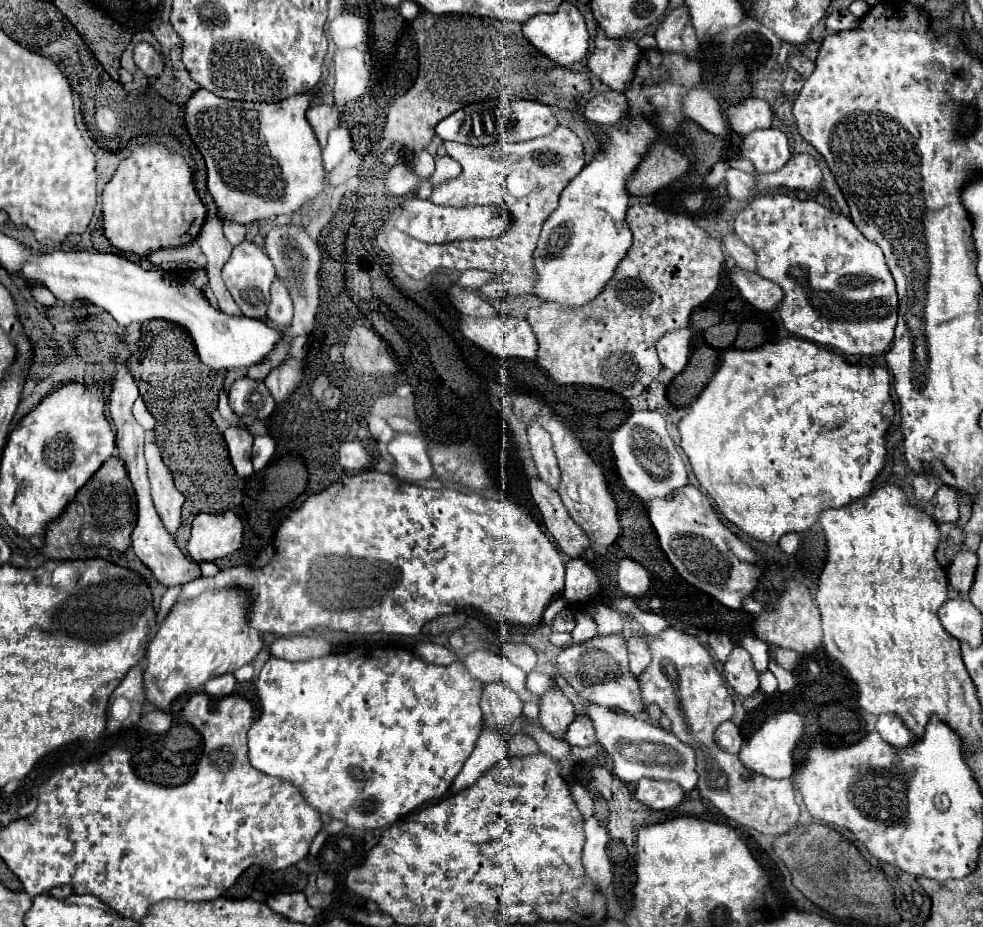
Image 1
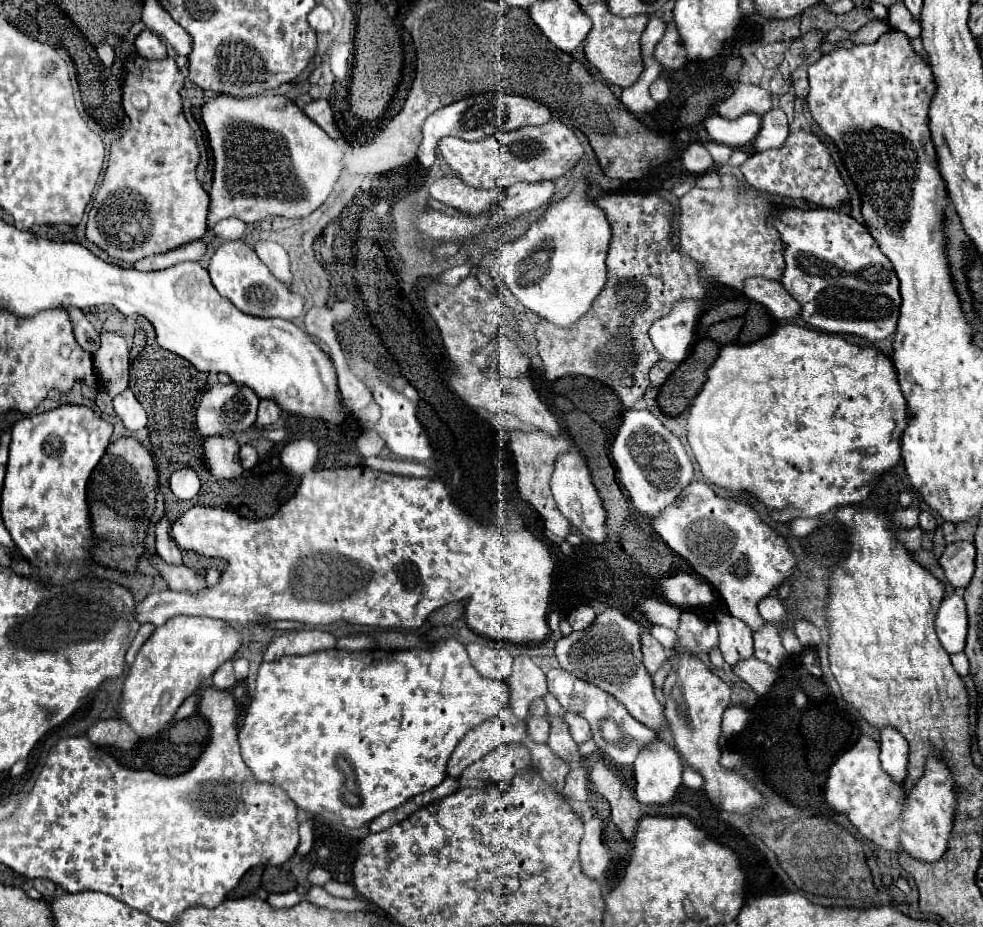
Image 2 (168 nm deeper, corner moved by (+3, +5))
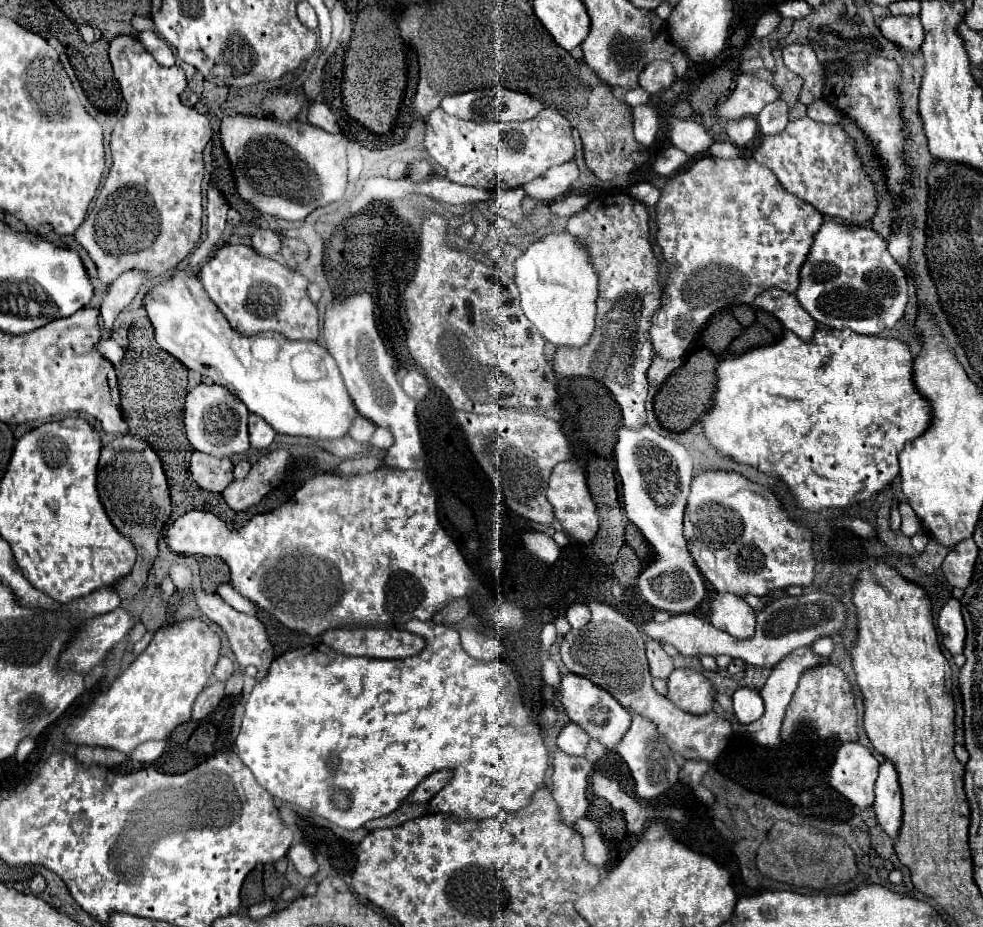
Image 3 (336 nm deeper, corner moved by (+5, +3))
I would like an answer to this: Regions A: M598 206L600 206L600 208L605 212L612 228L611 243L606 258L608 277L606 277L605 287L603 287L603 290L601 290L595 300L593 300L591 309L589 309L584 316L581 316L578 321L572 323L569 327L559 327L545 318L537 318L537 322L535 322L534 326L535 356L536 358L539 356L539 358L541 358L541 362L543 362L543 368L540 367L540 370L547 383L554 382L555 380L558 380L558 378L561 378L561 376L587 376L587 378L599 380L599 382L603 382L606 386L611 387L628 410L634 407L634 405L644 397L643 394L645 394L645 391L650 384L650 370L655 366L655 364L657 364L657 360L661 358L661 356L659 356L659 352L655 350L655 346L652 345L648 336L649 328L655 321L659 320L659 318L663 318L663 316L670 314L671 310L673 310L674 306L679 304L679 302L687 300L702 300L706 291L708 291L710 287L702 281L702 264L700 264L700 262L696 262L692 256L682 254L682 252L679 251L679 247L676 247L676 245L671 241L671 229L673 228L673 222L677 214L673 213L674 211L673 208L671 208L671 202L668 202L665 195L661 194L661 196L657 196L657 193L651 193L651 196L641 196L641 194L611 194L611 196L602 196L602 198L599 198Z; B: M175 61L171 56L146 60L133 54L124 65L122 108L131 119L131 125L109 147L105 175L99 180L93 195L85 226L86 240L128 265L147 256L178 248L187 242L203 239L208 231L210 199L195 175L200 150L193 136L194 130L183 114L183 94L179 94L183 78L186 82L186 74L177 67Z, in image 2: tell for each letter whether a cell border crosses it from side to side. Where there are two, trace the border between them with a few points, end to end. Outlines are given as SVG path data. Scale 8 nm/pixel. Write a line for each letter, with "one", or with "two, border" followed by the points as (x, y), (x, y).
A: one
B: one

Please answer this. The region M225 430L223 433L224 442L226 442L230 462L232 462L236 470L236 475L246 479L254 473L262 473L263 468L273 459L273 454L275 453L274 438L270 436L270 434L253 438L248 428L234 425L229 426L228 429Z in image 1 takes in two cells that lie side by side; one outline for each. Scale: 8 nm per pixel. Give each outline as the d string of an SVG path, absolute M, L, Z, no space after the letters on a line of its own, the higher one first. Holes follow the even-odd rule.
M231 425L225 430L223 436L230 462L236 470L236 475L246 479L254 474L251 461L254 438L248 428Z
M270 434L254 438L251 458L254 473L262 473L263 468L272 461L274 453L275 440Z

